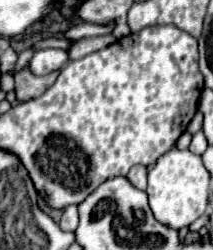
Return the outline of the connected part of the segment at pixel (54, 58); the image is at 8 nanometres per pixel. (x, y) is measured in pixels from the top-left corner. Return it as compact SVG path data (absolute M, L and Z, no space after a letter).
M47 48L47 50L39 50L33 58L31 58L31 72L37 76L45 76L51 74L55 70L61 70L65 64L69 62L67 50L57 50L57 48Z

